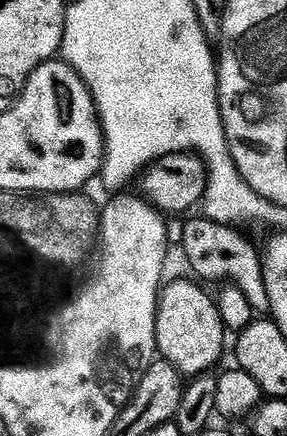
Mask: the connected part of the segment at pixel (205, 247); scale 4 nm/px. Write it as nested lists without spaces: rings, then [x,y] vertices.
[[[198,216],[191,221],[183,232],[181,243],[187,252],[188,267],[199,276],[198,279],[233,281],[248,294],[264,293],[265,271],[264,263],[254,246],[236,228],[225,224],[211,222],[204,216]]]

